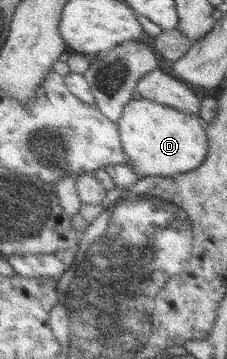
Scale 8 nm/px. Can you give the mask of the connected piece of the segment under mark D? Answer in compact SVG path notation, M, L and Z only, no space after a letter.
M146 99L131 100L116 121L119 144L129 168L141 177L174 177L194 169L204 159L207 139L204 122Z

